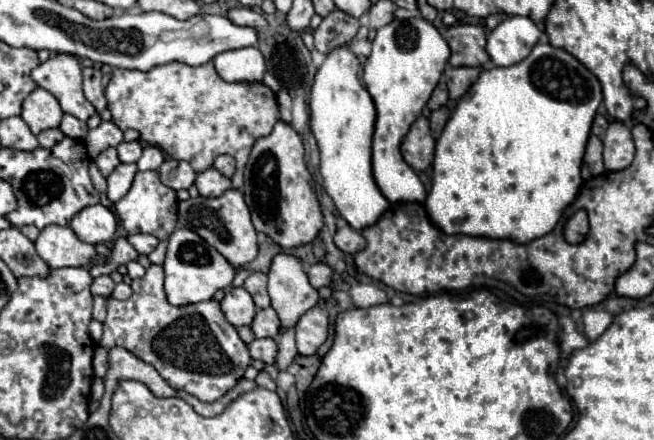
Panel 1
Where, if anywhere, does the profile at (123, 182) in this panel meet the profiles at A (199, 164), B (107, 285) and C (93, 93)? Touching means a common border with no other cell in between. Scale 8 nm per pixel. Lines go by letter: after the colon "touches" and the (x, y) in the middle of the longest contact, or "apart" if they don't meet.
A: apart
B: apart
C: apart

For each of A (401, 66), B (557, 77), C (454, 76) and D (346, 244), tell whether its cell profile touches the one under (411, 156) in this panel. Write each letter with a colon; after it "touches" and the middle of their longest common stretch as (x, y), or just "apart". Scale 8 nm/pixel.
A: touches (402, 141)
B: touches (434, 154)
C: apart
D: apart

